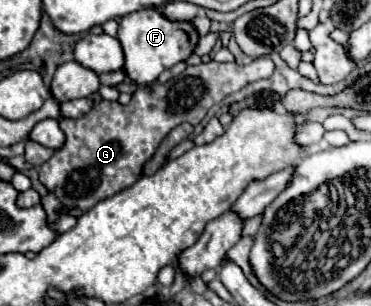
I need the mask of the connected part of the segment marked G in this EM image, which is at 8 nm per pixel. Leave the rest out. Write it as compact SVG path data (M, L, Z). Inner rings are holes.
M256 58L248 66L240 66L236 62L220 64L220 62L210 60L208 64L188 66L182 74L170 78L164 86L150 84L146 88L138 88L128 106L122 106L118 102L100 100L98 104L92 106L92 112L84 114L82 118L76 118L76 120L64 118L64 120L60 120L60 130L64 132L66 142L62 144L60 150L56 150L56 154L48 162L44 162L40 166L40 182L66 208L70 208L70 210L90 210L100 200L106 200L108 196L114 196L116 192L122 192L124 188L130 188L142 176L144 162L156 152L162 138L174 126L178 126L182 122L190 122L192 126L198 124L214 104L222 102L228 94L238 92L240 88L244 88L250 82L258 82L262 78L268 78L272 74L272 68L274 68L274 64L268 58Z

